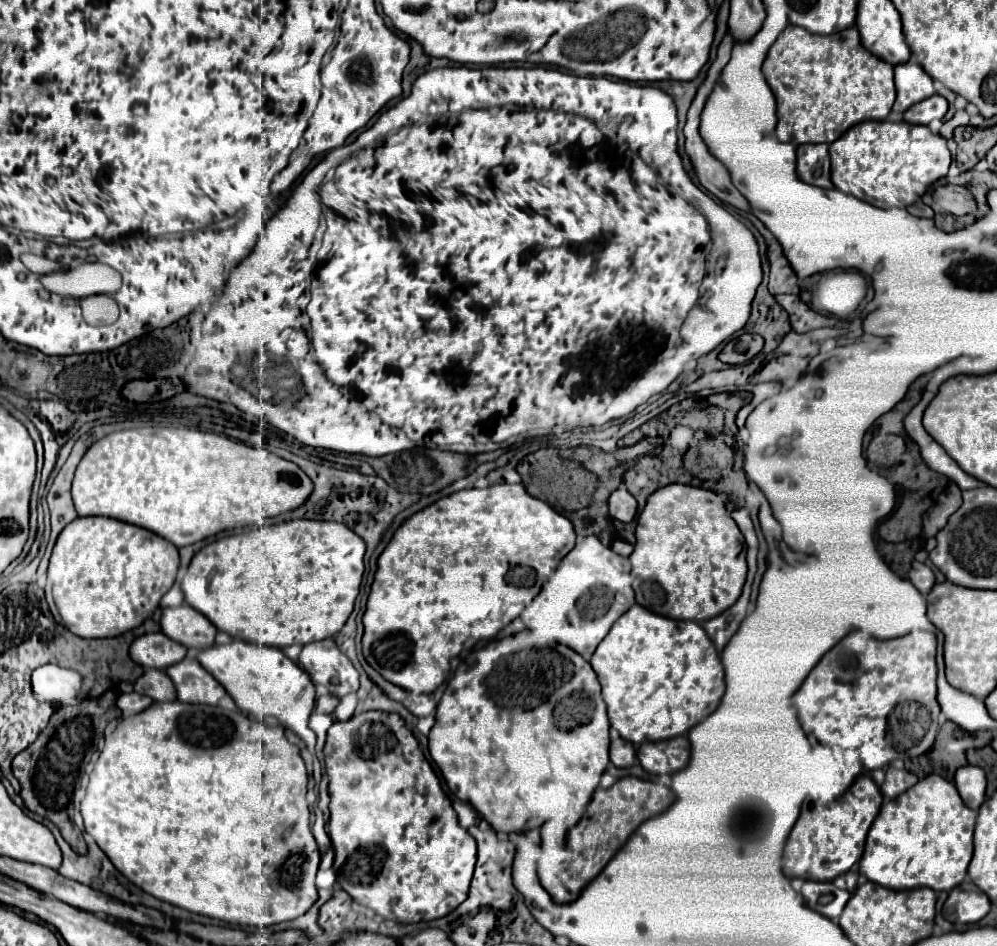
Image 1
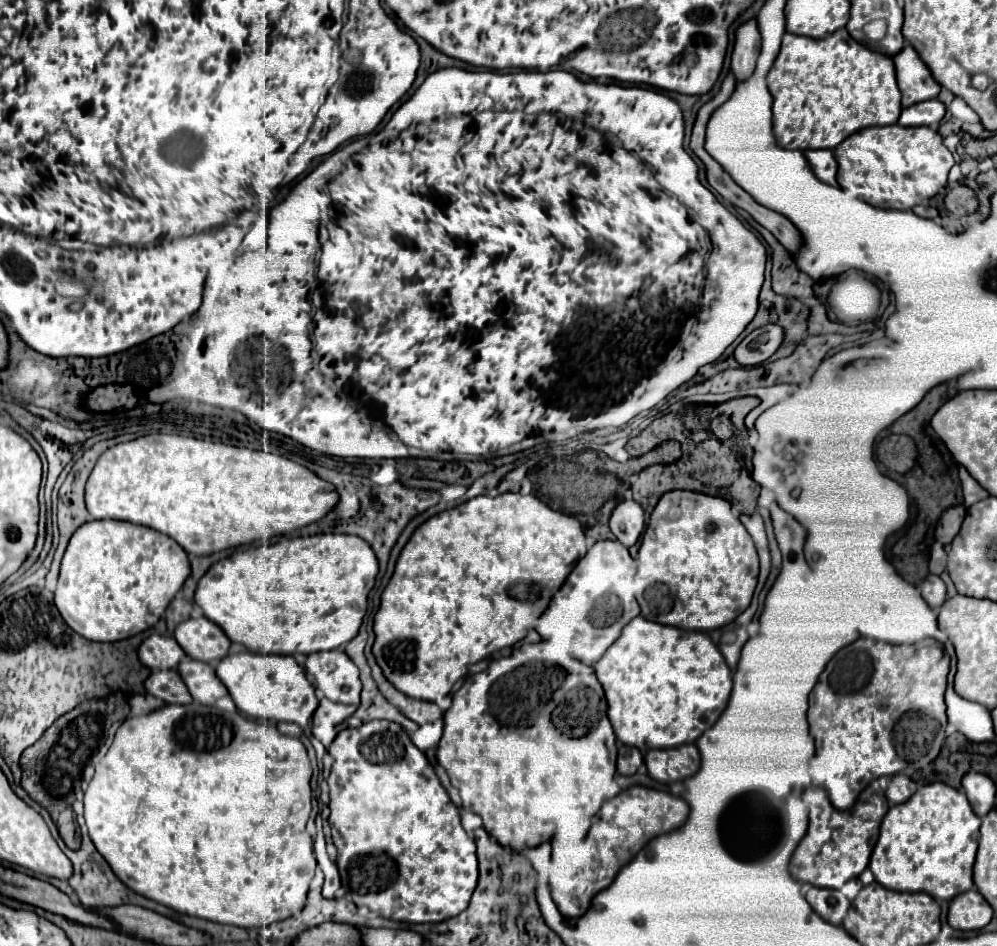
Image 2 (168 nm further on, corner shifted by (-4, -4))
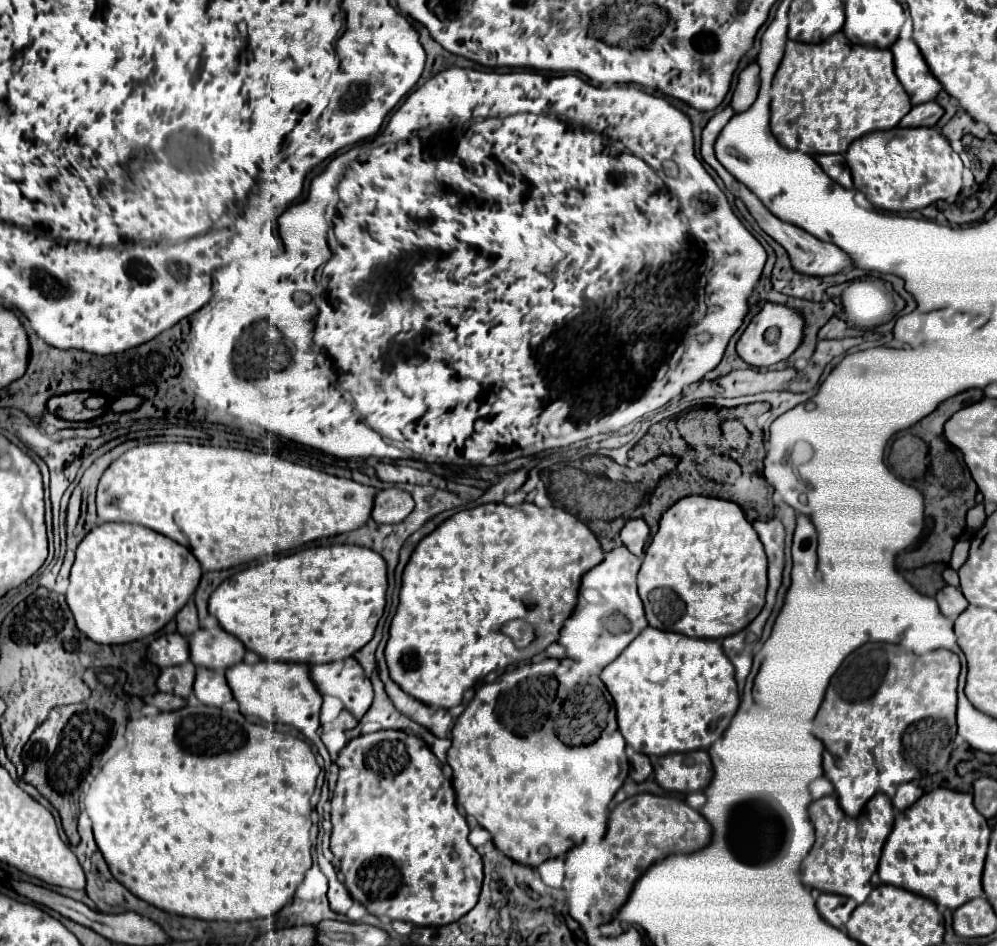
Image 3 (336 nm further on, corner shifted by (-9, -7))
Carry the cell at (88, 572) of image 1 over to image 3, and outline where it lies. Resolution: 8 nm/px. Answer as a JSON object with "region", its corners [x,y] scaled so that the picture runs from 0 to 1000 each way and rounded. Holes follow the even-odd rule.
{"region":[[[102,553],[76,580],[66,635],[78,665],[96,680],[118,682],[160,667],[195,629],[203,610],[189,578],[130,553]]]}

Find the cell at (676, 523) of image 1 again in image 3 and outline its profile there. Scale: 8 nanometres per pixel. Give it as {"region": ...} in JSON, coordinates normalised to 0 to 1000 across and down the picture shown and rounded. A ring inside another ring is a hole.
{"region":[[[690,523],[678,530],[662,549],[662,559],[648,580],[642,599],[642,633],[652,663],[702,675],[726,675],[750,663],[766,642],[770,621],[768,585],[760,576],[758,561],[742,555],[742,540],[728,540],[728,530],[706,523]]]}

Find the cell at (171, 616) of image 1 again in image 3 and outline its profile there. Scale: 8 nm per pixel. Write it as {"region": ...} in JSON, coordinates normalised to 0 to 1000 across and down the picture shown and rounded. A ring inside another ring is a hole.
{"region":[[[199,665],[191,675],[191,699],[207,707],[229,707],[245,697],[247,684],[225,665]]]}

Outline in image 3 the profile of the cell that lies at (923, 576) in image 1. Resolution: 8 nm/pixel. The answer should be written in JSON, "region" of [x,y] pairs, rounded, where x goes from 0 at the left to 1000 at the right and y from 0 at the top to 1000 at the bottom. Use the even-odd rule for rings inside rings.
{"region":[[[953,618],[947,621],[945,625],[941,625],[939,635],[941,635],[943,644],[945,644],[945,650],[955,652],[955,654],[959,654],[971,642],[971,635],[965,629],[965,625],[961,621],[953,621]]]}

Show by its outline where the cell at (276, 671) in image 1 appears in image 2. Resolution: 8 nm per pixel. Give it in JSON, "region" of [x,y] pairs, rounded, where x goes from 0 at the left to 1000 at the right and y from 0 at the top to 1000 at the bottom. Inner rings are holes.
{"region":[[[254,689],[230,691],[216,704],[216,710],[220,719],[228,725],[236,746],[254,759],[296,763],[306,770],[310,767],[312,757],[320,744],[316,738],[314,723],[308,719],[306,708],[296,700],[294,693]]]}

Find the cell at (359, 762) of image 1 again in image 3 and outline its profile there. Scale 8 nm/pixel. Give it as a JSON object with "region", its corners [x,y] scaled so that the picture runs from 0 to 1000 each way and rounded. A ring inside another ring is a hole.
{"region":[[[377,773],[371,777],[361,777],[357,781],[353,781],[339,798],[337,809],[341,811],[339,817],[339,828],[335,834],[335,842],[333,842],[333,891],[331,891],[331,900],[335,902],[337,908],[341,908],[341,921],[345,923],[347,931],[347,940],[351,942],[353,950],[363,955],[369,965],[377,967],[377,969],[391,969],[391,971],[401,971],[401,974],[411,974],[415,978],[425,978],[425,980],[439,980],[439,978],[449,978],[459,974],[463,967],[467,967],[479,952],[481,946],[481,938],[483,938],[483,908],[479,904],[479,900],[469,891],[469,870],[467,866],[459,859],[457,855],[457,840],[455,840],[455,832],[453,828],[445,821],[443,815],[443,807],[437,802],[437,798],[431,794],[431,790],[427,788],[425,781],[413,777],[413,775],[405,775],[405,773]]]}

